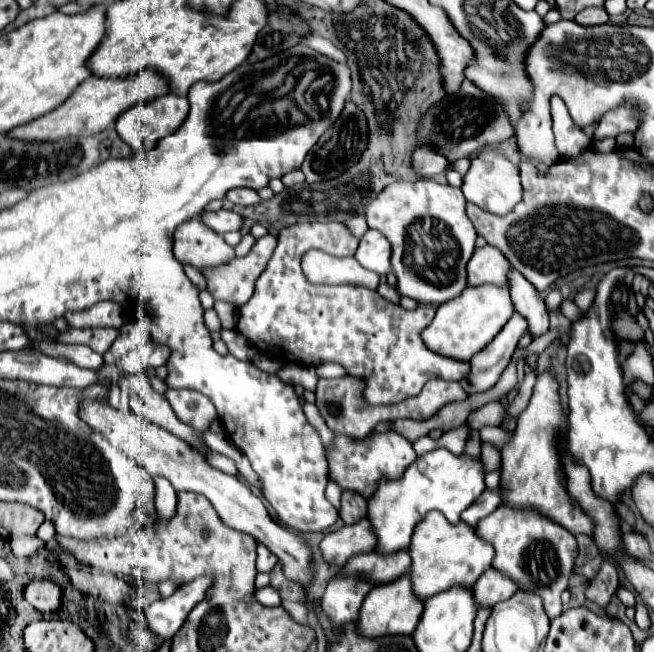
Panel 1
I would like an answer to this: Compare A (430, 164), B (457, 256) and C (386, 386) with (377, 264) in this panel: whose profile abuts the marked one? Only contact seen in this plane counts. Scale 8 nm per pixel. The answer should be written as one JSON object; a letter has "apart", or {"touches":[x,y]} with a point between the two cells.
{"A":"apart","B":{"touches":[388,241]},"C":{"touches":[357,247]}}

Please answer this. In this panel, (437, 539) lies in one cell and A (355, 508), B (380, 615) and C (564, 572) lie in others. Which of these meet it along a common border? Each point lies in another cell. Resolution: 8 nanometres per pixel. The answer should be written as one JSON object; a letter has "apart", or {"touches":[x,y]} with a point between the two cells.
{"A":"apart","B":{"touches":[413,589]},"C":{"touches":[488,543]}}

